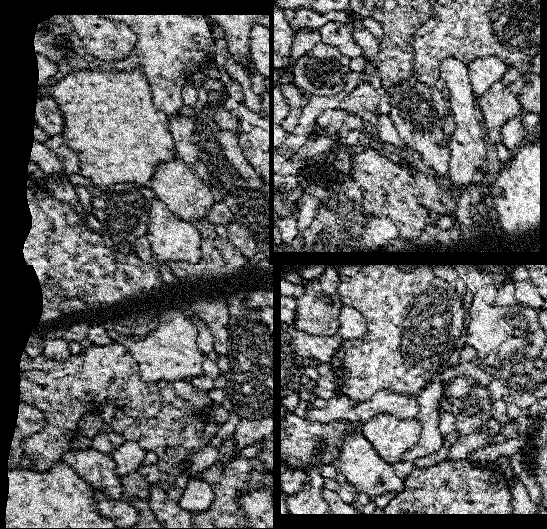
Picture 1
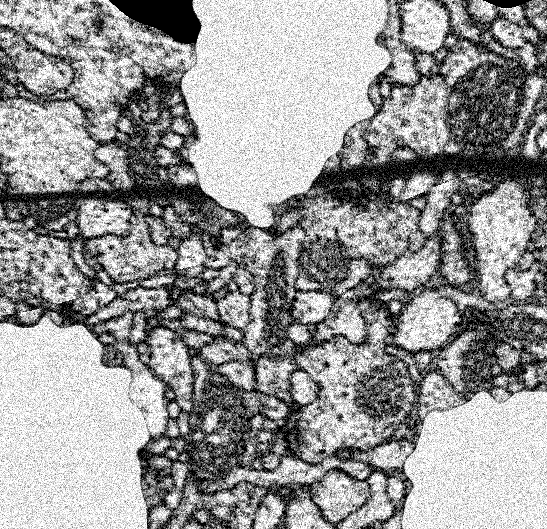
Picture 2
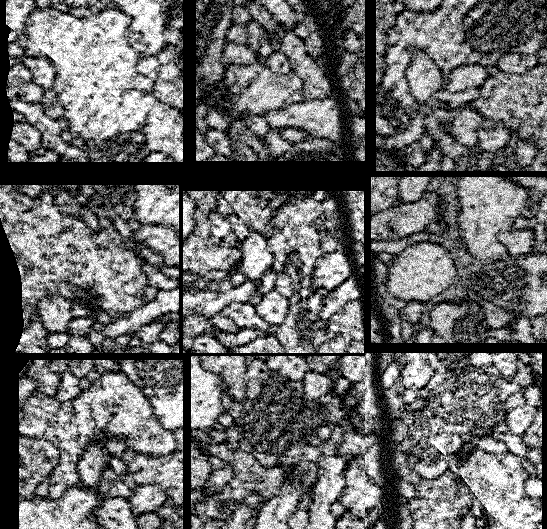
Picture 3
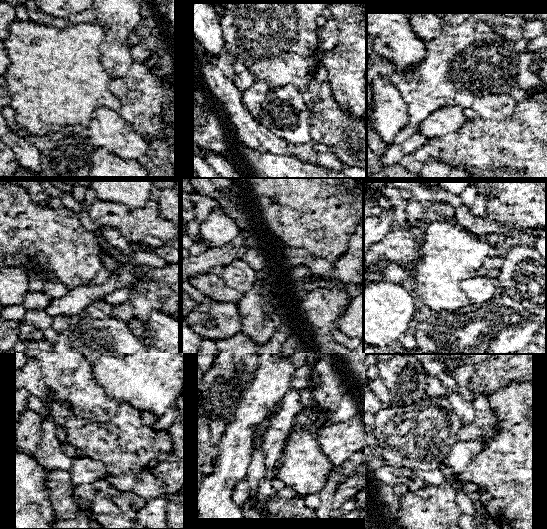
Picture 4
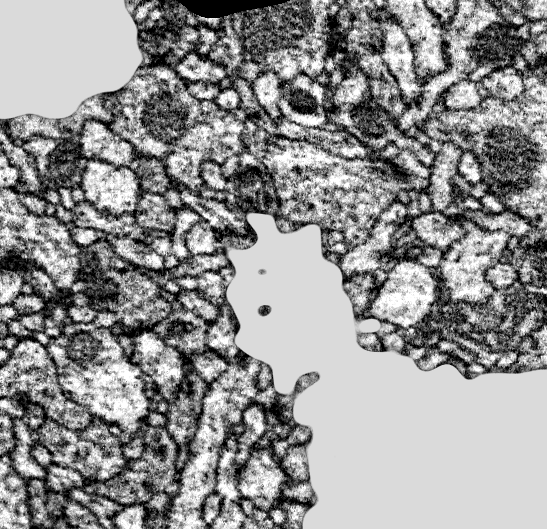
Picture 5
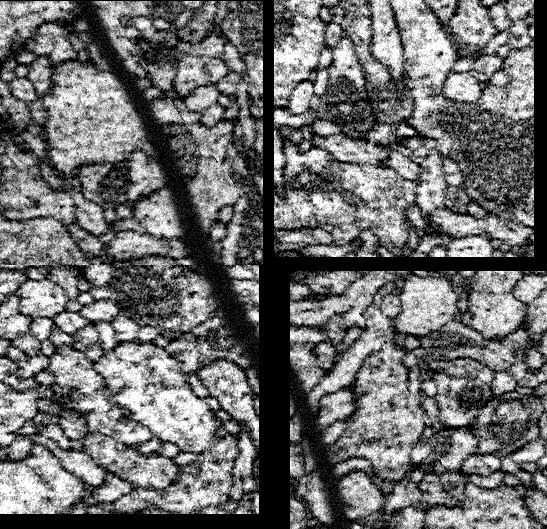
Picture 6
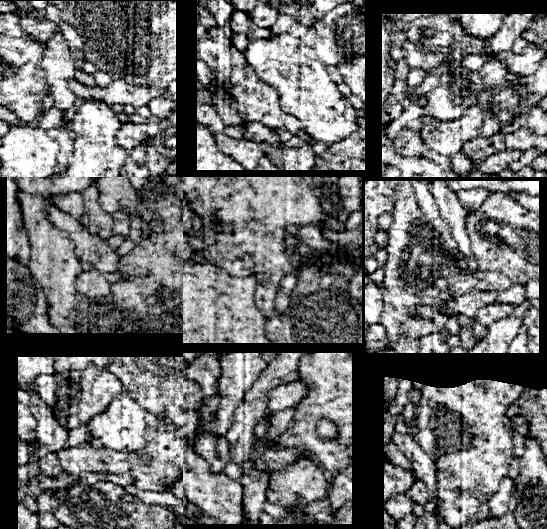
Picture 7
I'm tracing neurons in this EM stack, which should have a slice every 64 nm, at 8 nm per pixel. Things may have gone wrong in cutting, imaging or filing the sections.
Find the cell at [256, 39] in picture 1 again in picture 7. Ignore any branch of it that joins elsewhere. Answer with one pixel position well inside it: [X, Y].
[349, 185]

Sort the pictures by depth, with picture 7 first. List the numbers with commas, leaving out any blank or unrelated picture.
7, 6, 5, 4, 3, 2, 1

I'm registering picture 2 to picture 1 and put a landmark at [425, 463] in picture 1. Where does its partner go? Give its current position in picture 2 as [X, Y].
[372, 528]

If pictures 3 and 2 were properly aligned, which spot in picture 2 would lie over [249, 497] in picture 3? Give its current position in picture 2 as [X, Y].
[195, 518]

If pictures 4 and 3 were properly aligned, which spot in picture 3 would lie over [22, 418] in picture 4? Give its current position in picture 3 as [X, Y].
[79, 449]

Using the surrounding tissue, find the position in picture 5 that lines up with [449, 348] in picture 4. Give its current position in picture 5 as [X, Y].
[474, 331]

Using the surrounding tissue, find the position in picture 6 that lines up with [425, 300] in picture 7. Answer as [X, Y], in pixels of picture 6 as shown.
[295, 298]

